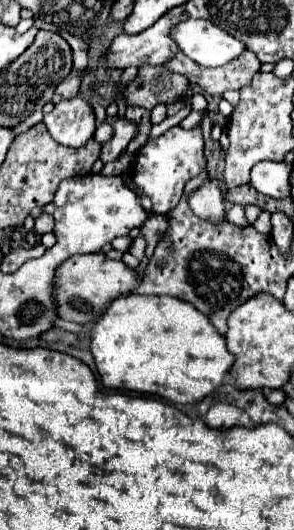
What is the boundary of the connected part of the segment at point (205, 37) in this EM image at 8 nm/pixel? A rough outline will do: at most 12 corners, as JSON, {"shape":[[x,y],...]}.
{"shape":[[186,20],[172,38],[202,66],[224,66],[246,50],[208,20]]}

